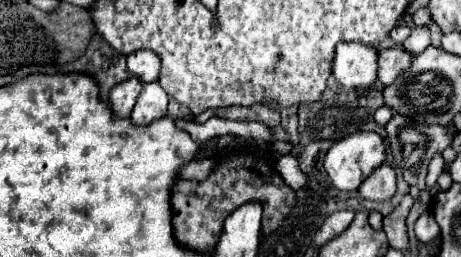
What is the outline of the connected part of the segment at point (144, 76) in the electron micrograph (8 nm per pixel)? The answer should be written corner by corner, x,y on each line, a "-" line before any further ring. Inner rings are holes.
132,52
128,56
128,70
140,82
156,82
160,76
160,56
154,52

